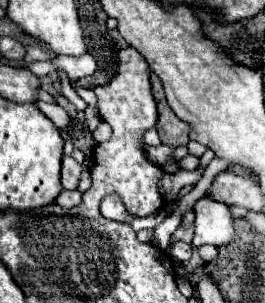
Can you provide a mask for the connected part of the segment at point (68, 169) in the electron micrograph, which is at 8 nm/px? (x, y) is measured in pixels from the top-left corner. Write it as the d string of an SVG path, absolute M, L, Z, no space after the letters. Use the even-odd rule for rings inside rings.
M64 156L64 160L62 160L62 186L64 186L64 190L76 190L78 182L80 182L80 174L82 174L82 166L72 156Z

